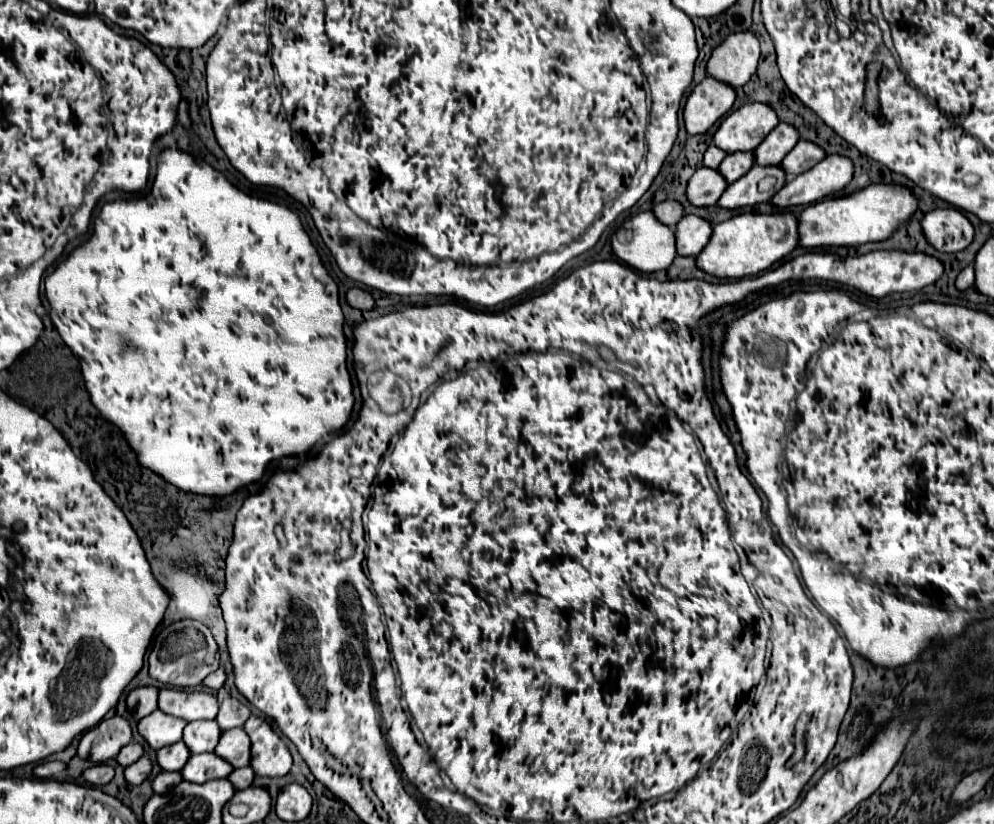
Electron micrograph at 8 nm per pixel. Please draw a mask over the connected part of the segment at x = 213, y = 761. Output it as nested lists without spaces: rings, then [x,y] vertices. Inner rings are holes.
[[[201,753],[201,755],[191,755],[187,765],[181,769],[183,779],[191,783],[205,783],[211,779],[223,779],[229,777],[233,767],[225,763],[221,757],[213,753]]]

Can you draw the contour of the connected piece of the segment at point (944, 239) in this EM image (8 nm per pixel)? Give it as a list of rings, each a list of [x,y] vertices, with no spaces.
[[[953,207],[947,209],[933,209],[921,221],[923,233],[927,241],[943,253],[957,253],[963,251],[975,235],[971,221]]]

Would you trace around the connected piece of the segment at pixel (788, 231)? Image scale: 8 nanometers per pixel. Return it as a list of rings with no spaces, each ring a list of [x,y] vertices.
[[[791,211],[739,213],[713,229],[705,251],[697,257],[697,267],[715,277],[747,277],[767,271],[775,261],[797,247],[797,215]]]

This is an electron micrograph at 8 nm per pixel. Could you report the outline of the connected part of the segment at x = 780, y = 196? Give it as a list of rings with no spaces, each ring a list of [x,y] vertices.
[[[827,155],[809,171],[795,175],[777,195],[773,203],[781,209],[793,205],[809,205],[821,201],[825,195],[837,193],[853,179],[853,161],[845,155]]]

